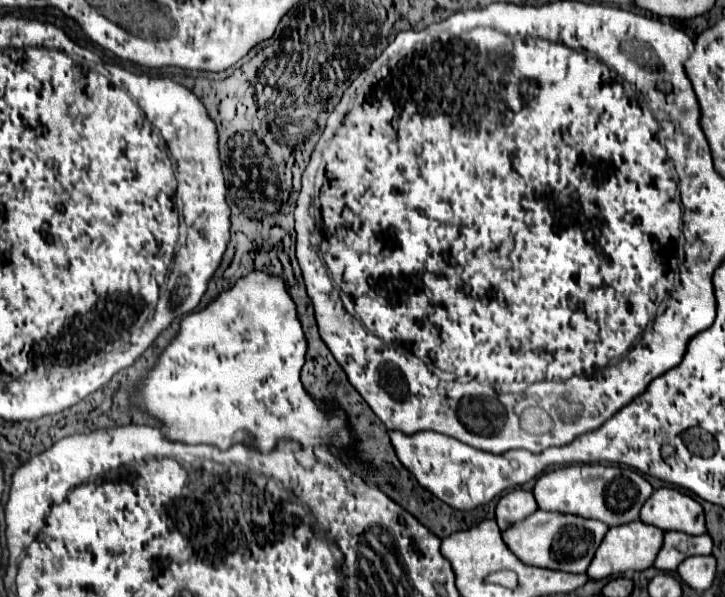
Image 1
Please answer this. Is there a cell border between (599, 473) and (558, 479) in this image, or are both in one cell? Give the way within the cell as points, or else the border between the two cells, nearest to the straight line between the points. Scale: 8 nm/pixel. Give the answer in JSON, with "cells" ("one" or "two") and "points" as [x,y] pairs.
{"cells":"one","points":[[576,491]]}

